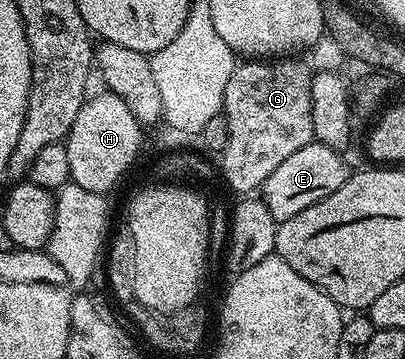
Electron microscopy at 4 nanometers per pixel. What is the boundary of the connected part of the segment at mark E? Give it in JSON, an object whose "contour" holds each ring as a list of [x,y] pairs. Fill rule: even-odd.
{"contour":[[[313,140],[305,148],[293,152],[289,160],[281,160],[273,176],[269,176],[269,180],[265,180],[261,188],[263,202],[269,208],[276,223],[297,216],[297,212],[309,208],[309,204],[317,204],[317,200],[321,200],[326,194],[337,192],[337,188],[345,184],[345,180],[349,177],[349,169],[347,170],[339,154],[342,153],[336,147],[323,146]]]}

